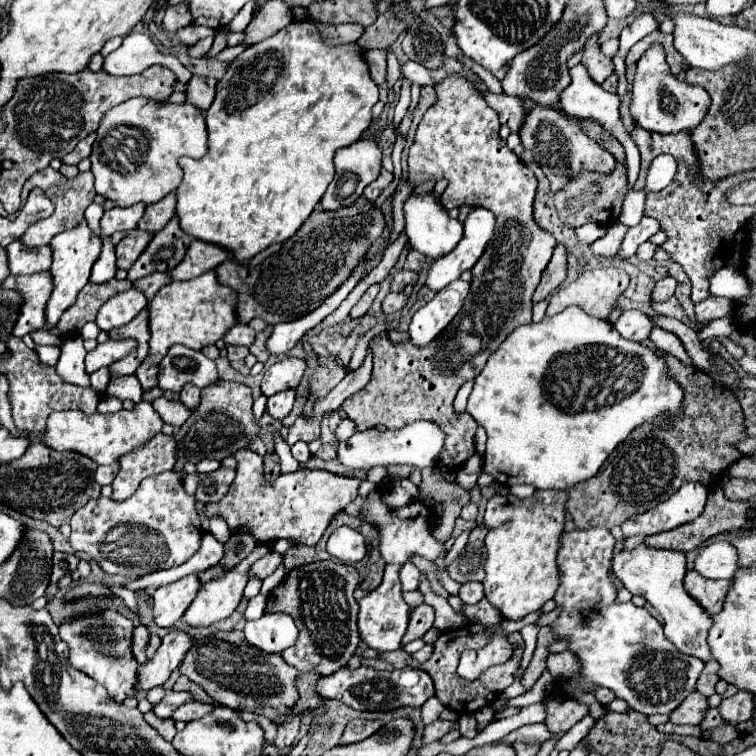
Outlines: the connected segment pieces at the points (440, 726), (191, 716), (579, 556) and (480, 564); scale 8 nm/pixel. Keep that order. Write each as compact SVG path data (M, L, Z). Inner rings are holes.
M438 719L438 721L430 723L430 725L426 725L426 729L424 729L424 741L426 741L426 743L440 741L440 739L442 739L450 729L452 729L452 725L456 725L456 719L454 719L454 721Z
M190 701L190 703L186 703L186 705L180 705L176 711L174 711L174 715L172 715L172 719L174 721L194 721L194 719L200 719L200 717L204 717L206 713L210 713L214 707L212 705L204 705L204 703L198 703L198 701Z
M594 527L586 531L576 529L572 533L562 535L562 547L558 551L562 583L554 595L556 605L562 605L562 613L552 623L552 631L558 637L570 641L570 651L578 655L582 663L582 671L579 677L566 679L566 684L556 687L556 693L572 697L578 690L592 691L596 685L604 685L612 689L616 697L624 699L634 711L640 711L644 715L654 715L654 713L670 715L696 689L696 681L704 669L704 663L684 653L680 659L678 649L664 637L662 625L644 607L636 607L632 603L616 605L616 589L608 575L614 543L616 543L614 535L602 527Z
M474 541L464 547L458 559L448 567L448 573L458 583L484 581L486 577L484 563L486 563L486 545L484 541Z

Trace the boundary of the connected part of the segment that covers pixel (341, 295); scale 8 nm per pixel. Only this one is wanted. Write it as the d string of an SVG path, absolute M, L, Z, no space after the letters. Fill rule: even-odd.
M364 263L358 265L358 269L354 271L354 277L350 277L350 281L346 281L346 285L342 285L342 289L338 289L338 293L332 293L318 309L314 309L314 313L308 313L306 317L300 317L298 321L288 321L288 323L280 323L274 327L270 339L266 341L266 349L270 355L284 355L288 353L298 341L300 337L312 329L314 325L318 325L326 315L330 315L334 309L338 309L338 305L348 297L348 293L354 289L354 285L358 283L358 279L366 275L366 267Z

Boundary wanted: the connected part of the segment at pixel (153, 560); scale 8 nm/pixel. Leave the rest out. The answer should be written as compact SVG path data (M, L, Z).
M172 471L144 479L138 491L124 501L114 501L110 497L88 501L82 509L74 513L70 527L72 527L70 545L78 553L86 553L90 559L94 559L104 573L124 575L124 577L142 577L152 571L182 565L198 551L200 535L202 535L200 517L194 509L194 499L186 495L182 479Z

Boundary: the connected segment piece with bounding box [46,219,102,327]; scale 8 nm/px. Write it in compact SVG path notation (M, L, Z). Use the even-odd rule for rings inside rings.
M82 219L76 227L58 233L52 241L50 241L52 249L54 249L54 261L50 267L50 273L54 277L54 293L46 305L46 327L54 327L58 323L58 319L62 317L62 313L76 303L78 293L82 291L82 287L88 283L90 279L90 271L92 265L96 263L96 259L100 257L102 251L102 239L88 227L86 219Z

